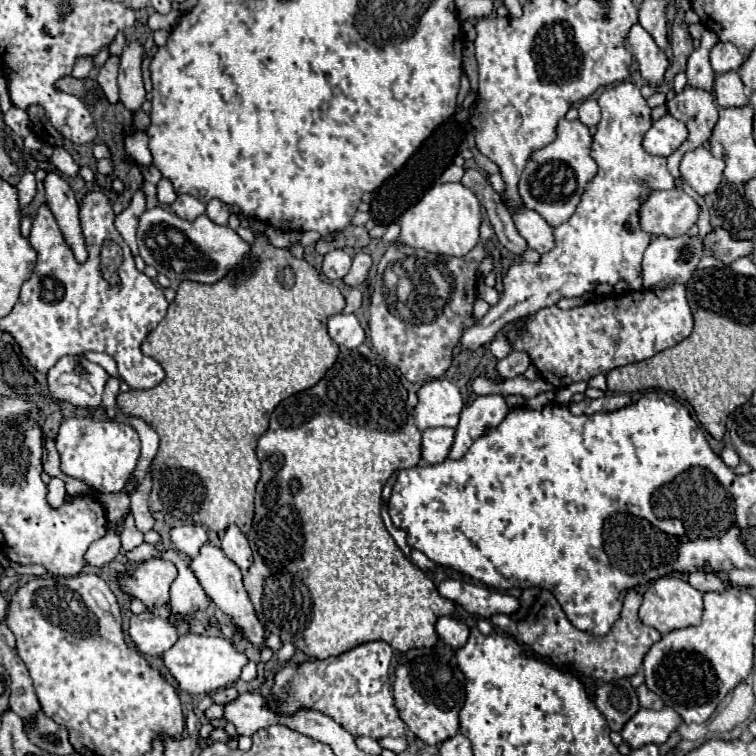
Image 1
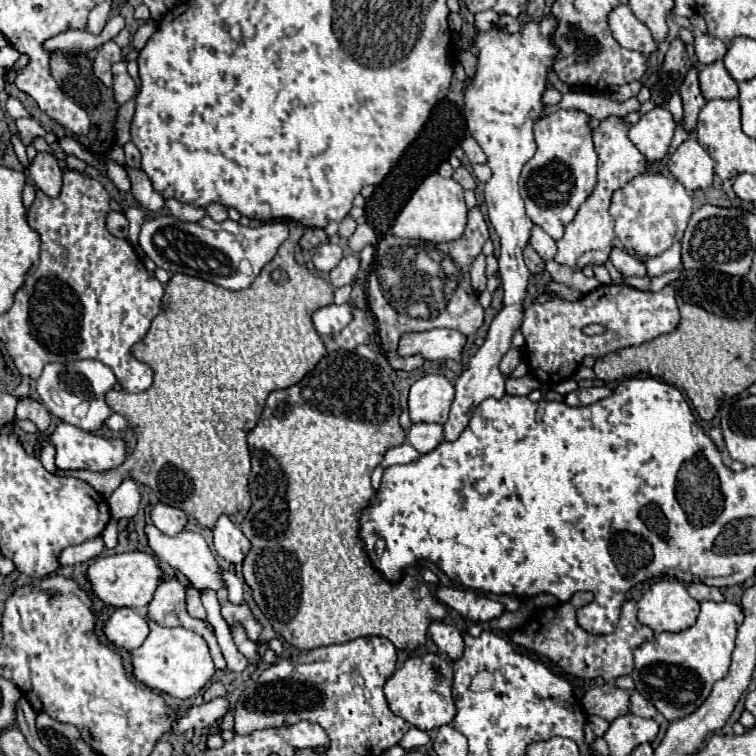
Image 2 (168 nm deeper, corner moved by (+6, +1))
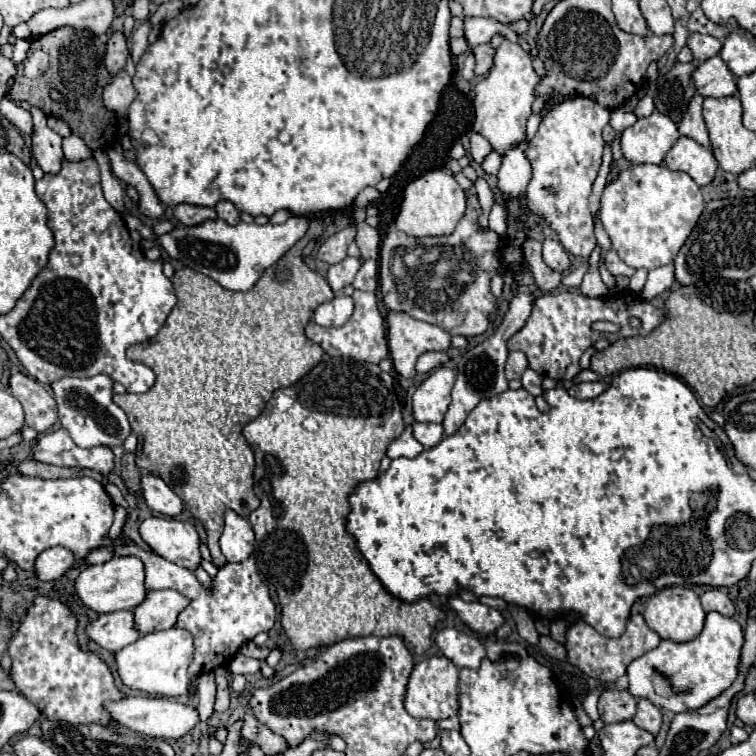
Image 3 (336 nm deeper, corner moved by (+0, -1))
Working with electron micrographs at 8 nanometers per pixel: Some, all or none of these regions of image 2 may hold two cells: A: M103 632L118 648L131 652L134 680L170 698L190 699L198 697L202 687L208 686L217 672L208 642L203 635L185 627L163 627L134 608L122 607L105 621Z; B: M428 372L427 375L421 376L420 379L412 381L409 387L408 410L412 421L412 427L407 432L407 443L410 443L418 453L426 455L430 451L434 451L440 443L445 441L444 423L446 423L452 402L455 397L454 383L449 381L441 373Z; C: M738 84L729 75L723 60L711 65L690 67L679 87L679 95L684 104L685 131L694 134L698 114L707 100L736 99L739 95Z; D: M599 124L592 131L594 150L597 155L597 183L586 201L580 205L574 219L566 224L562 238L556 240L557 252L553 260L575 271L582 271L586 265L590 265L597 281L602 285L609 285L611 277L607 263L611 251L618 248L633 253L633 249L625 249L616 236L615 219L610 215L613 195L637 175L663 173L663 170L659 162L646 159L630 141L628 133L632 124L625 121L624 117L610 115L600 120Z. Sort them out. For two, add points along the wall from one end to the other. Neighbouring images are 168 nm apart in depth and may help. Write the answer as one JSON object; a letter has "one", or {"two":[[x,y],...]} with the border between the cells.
{"A":{"two":[[147,618],[146,621],[149,629],[147,636],[139,646],[130,651]]},"B":{"two":[[412,424],[416,422],[432,422],[443,425]]},"C":{"two":[[700,66],[698,68],[698,82],[701,93],[707,99]]},"D":"one"}

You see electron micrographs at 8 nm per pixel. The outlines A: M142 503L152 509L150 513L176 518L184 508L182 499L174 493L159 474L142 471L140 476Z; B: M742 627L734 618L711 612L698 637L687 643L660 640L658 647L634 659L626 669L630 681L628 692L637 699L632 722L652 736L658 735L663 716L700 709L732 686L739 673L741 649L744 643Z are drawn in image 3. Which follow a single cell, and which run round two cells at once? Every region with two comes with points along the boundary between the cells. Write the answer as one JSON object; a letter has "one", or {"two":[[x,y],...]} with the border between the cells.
{"A":"one","B":{"two":[[637,700],[643,697],[647,698],[664,714]]}}

